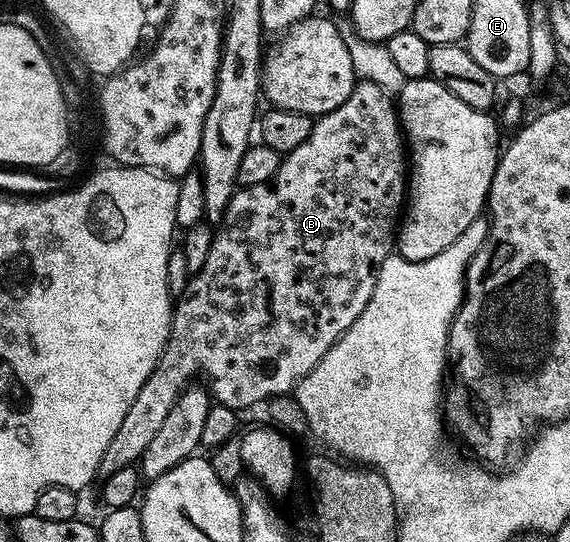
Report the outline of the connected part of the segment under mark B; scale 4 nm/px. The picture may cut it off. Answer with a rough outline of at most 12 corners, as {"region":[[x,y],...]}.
{"region":[[358,81],[239,186],[100,457],[197,375],[286,397],[364,313],[408,147]]}

